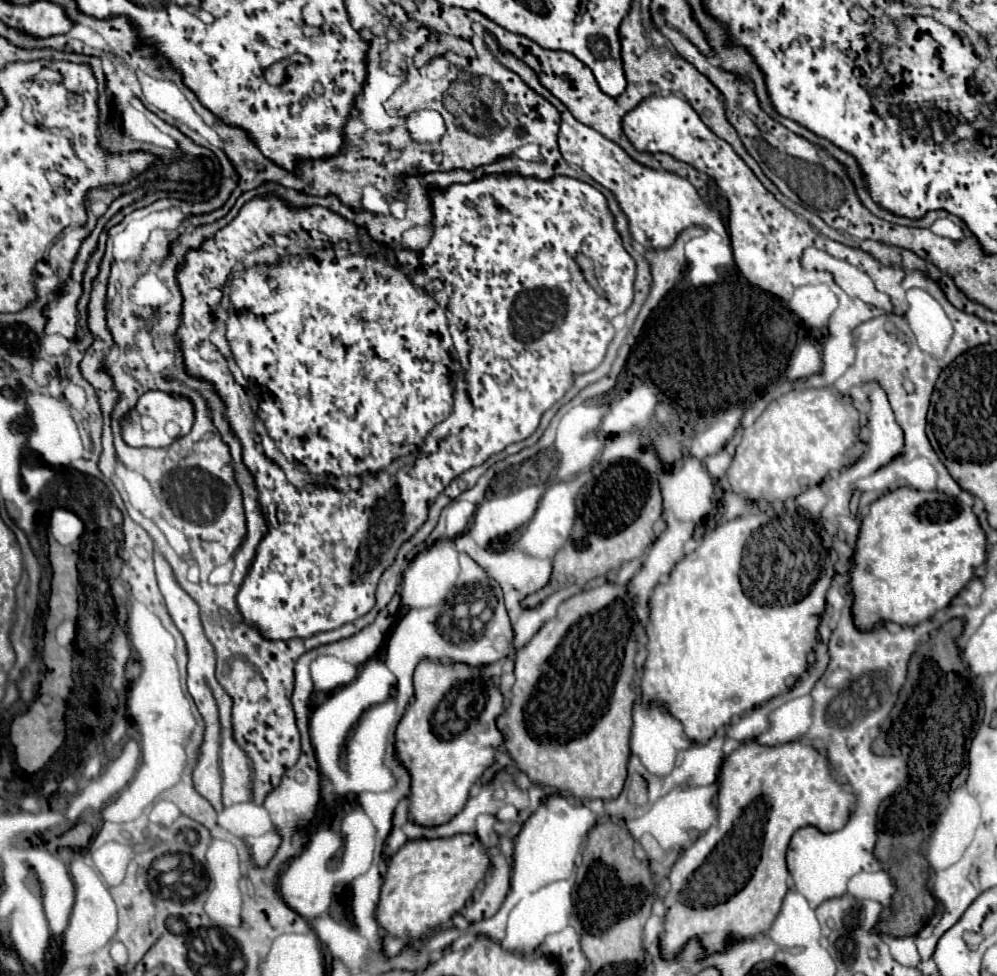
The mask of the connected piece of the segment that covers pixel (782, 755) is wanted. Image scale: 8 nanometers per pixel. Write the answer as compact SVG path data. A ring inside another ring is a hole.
M755 740L745 742L725 758L717 784L717 824L675 860L667 876L671 888L663 898L665 916L659 940L661 958L665 960L675 960L691 938L699 940L707 954L715 954L725 952L729 938L737 942L765 934L779 914L781 902L789 890L785 852L793 832L805 826L821 828L821 832L835 832L845 826L849 810L855 804L855 796L831 778L827 758L801 742L781 746L761 746Z

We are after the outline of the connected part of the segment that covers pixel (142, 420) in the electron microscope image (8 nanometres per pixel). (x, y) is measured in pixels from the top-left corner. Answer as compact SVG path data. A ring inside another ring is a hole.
M157 390L157 392L145 392L137 400L135 408L131 408L127 416L121 418L121 436L125 444L131 448L143 448L143 446L161 448L161 446L169 446L175 438L185 436L191 430L191 426L193 426L191 402L181 396L173 396Z

